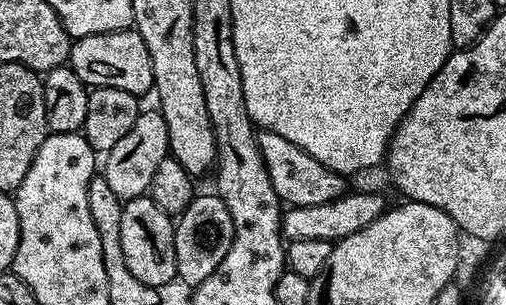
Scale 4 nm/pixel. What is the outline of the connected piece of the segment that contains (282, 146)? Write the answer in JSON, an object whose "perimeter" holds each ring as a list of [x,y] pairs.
{"perimeter":[[[263,130],[257,131],[256,141],[260,147],[262,158],[266,162],[266,172],[270,174],[270,182],[274,182],[274,190],[278,198],[288,208],[297,208],[298,206],[322,206],[326,202],[334,202],[339,196],[345,195],[346,184],[345,177],[339,172],[330,170],[318,162],[306,150],[294,146],[282,134],[274,134]]]}

